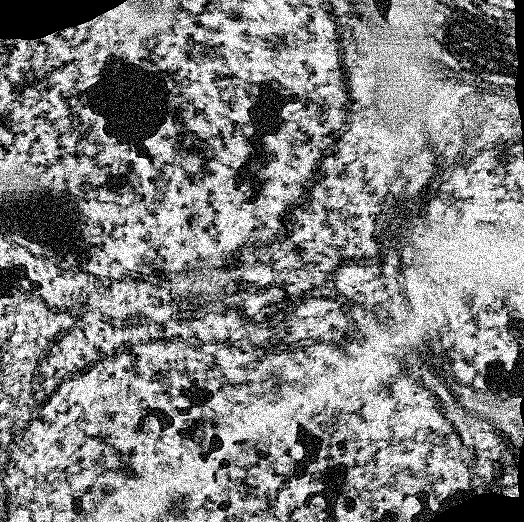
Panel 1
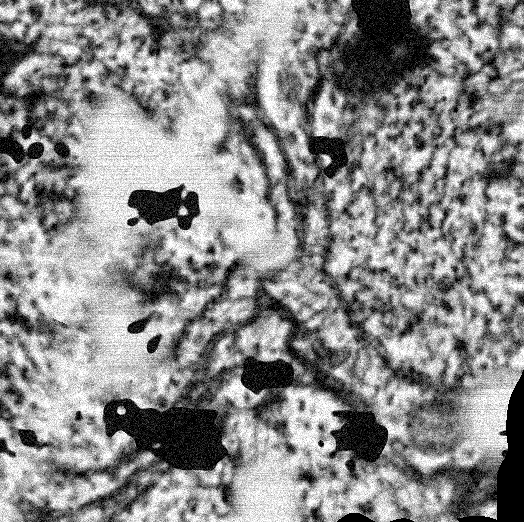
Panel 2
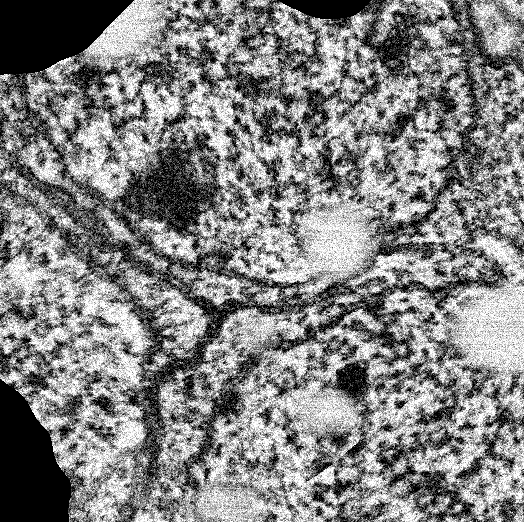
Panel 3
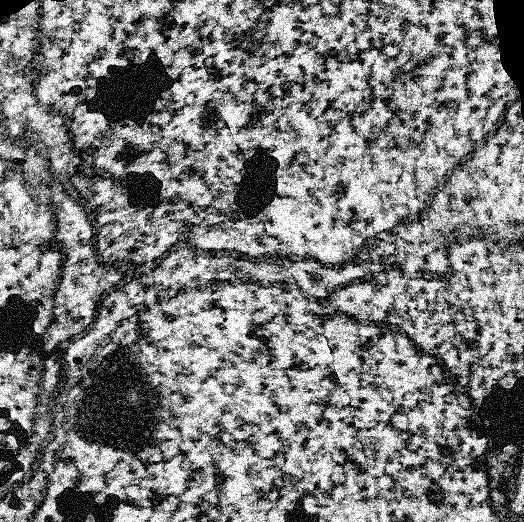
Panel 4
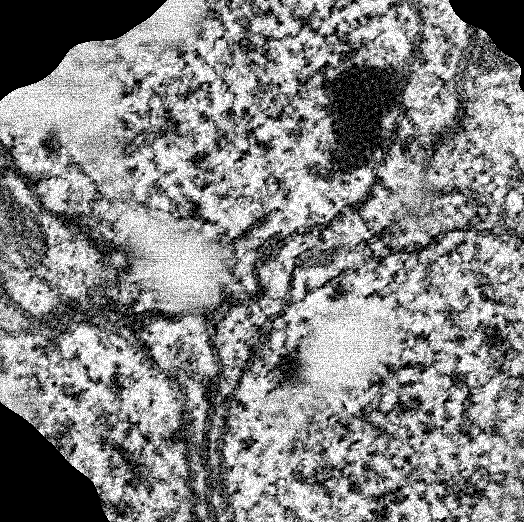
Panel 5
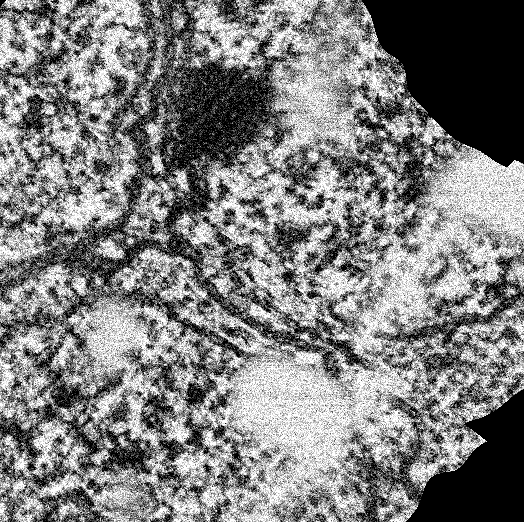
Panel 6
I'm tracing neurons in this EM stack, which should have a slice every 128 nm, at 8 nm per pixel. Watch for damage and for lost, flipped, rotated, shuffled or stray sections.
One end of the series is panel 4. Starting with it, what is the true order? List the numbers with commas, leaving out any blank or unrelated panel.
4, 6, 3, 2, 5, 1

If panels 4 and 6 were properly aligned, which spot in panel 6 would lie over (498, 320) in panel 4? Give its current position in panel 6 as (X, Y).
(450, 396)

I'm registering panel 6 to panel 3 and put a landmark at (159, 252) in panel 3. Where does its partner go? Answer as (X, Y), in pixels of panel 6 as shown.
(164, 138)

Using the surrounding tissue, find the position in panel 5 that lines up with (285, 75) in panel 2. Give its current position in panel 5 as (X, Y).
(395, 197)

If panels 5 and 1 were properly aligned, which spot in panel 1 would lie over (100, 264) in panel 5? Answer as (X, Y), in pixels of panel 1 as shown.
(347, 179)

